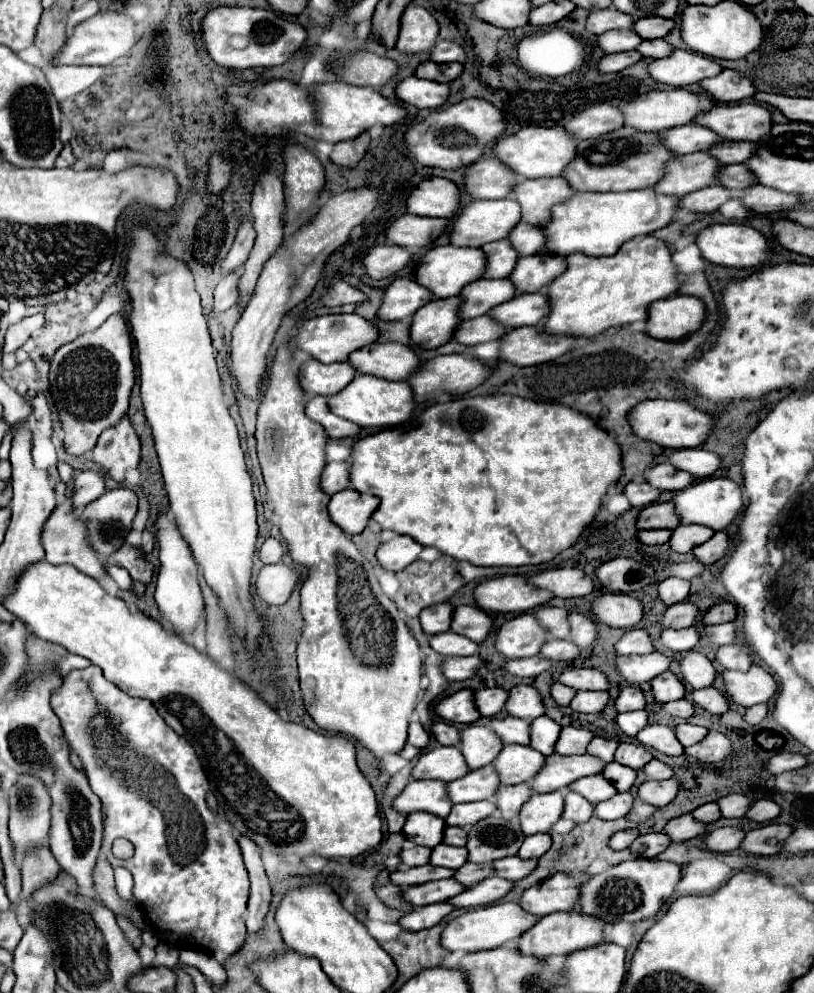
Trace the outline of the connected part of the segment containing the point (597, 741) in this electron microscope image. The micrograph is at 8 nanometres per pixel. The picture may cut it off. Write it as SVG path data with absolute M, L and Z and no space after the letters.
M593 737L591 739L591 743L587 745L587 753L589 755L595 755L595 757L599 757L601 761L605 761L605 763L609 763L609 761L613 761L613 753L615 753L615 749L617 749L617 741L613 741L613 739L605 739L605 737Z

